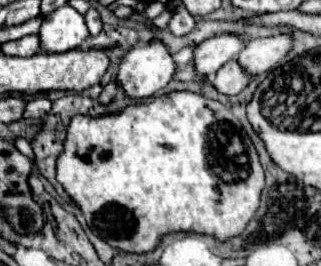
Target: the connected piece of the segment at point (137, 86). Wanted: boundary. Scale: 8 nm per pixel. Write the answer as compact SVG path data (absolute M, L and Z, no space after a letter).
M151 42L143 48L131 48L121 58L115 80L129 98L141 100L165 88L173 72L175 64L167 48L161 42Z

